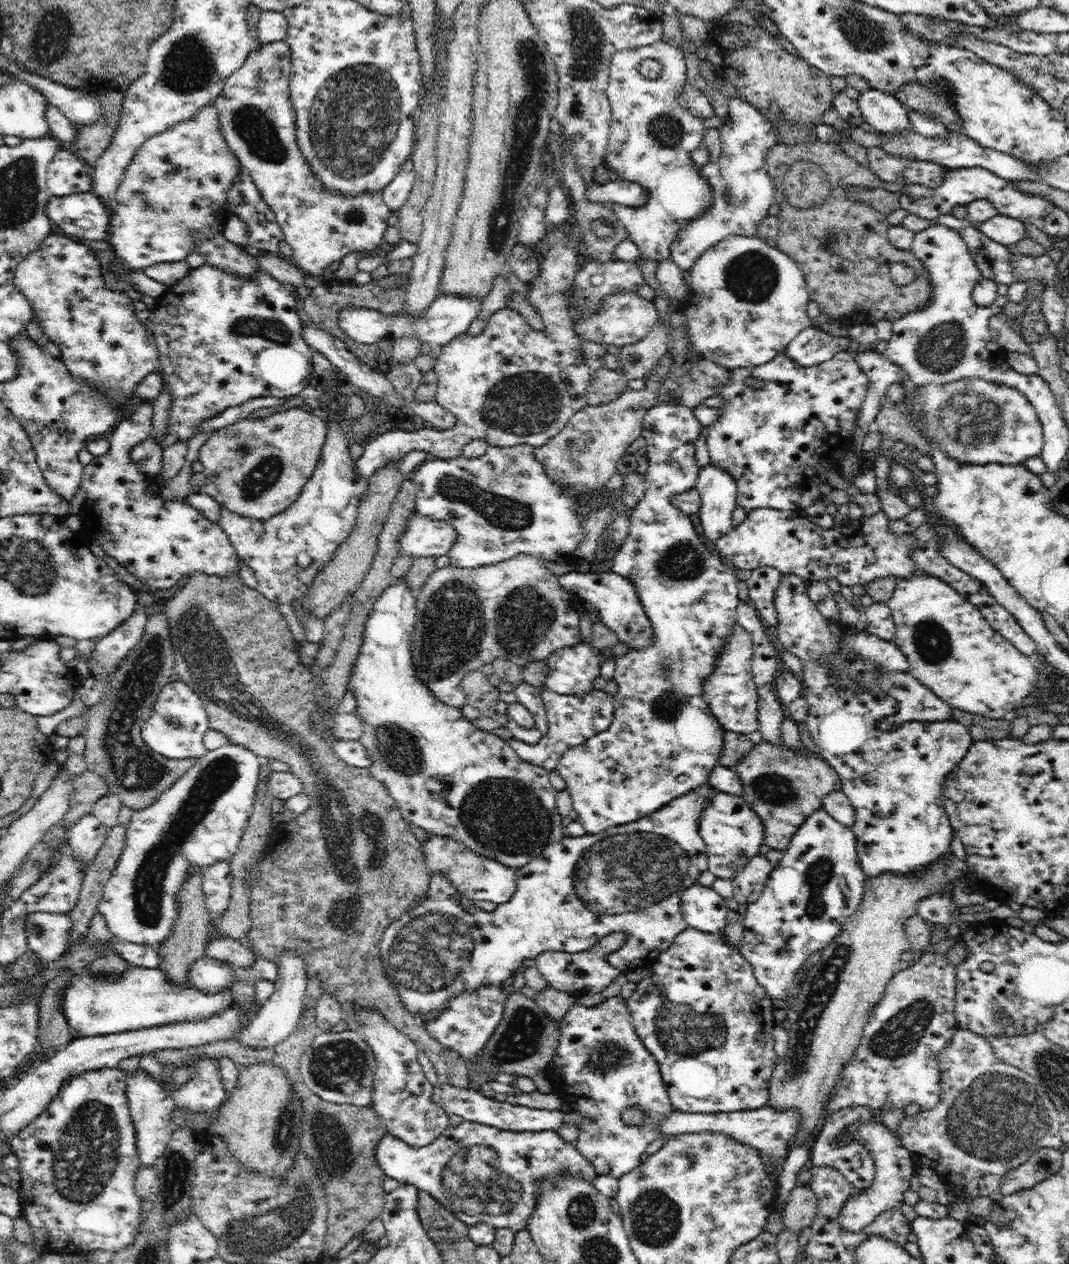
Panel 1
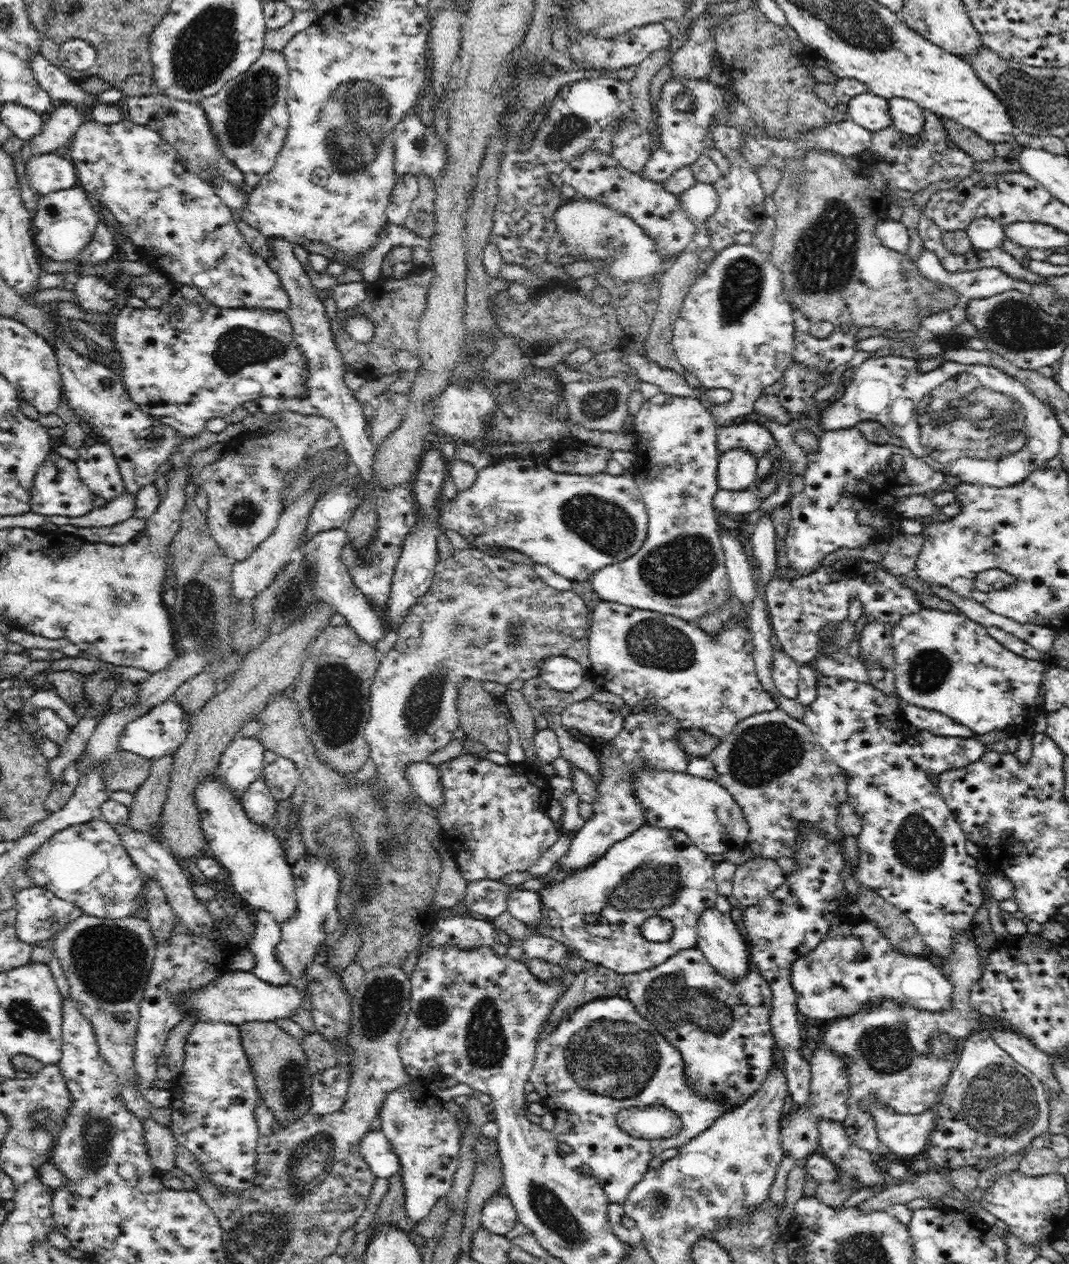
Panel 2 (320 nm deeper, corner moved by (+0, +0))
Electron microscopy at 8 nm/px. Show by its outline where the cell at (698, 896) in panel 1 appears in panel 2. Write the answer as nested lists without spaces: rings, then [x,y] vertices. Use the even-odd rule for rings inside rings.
[[[706,908],[698,918],[696,944],[707,961],[730,982],[742,980],[752,966],[746,938],[740,935],[740,931],[730,913],[723,914],[716,908]]]

